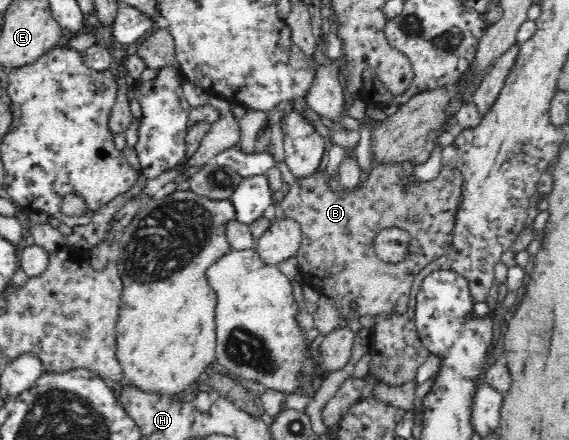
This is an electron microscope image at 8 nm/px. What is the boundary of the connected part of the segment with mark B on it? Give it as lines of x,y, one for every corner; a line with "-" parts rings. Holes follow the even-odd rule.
410,162
384,166
373,164
368,183
362,189
356,187
354,191
338,193
333,193
327,187
329,175
325,171
317,171
303,178
296,177
288,194
275,208
276,218
289,217
300,224
302,235
296,257
303,280
321,296
329,297
343,319
359,319
365,314
404,313
412,302
412,286
417,274
436,258
443,256
450,245
456,208
461,198
461,173
443,166
437,178
423,183
409,173
414,165
-
405,177
411,178
409,186
402,186
402,178
-
391,227
399,227
411,233
409,256
399,264
387,264
374,253
374,236
380,230

